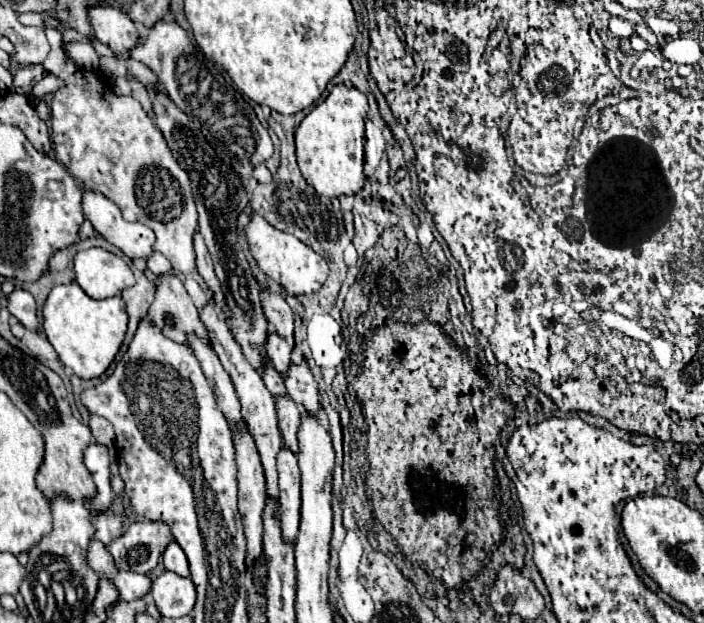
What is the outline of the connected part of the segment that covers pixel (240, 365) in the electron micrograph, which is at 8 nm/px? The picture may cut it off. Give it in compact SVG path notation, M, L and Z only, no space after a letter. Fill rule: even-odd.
M206 303L200 309L200 321L204 323L204 327L208 327L208 339L212 349L216 351L222 367L226 369L226 373L230 375L242 411L244 411L244 421L248 423L250 433L254 435L258 453L260 453L260 461L264 467L264 475L266 475L266 495L268 497L278 497L278 475L276 475L276 455L282 447L282 439L280 439L280 431L278 431L278 419L276 419L276 409L274 409L274 397L268 395L268 389L264 387L264 381L260 377L260 373L248 363L248 359L244 359L244 353L240 351L240 347L236 347L236 339L232 339L232 331L228 331L228 323L218 315L216 307Z

